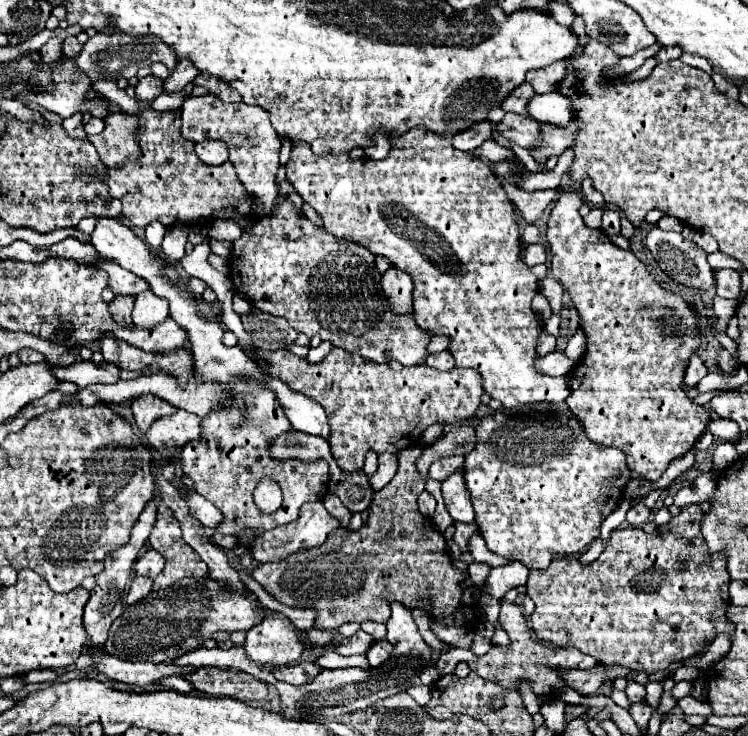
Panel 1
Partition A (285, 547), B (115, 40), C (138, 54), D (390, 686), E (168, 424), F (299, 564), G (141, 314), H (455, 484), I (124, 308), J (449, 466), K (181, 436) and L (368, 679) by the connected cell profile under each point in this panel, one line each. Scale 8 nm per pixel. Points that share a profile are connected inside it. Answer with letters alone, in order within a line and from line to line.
A
B C
D L
E K
F
G
H
I
J

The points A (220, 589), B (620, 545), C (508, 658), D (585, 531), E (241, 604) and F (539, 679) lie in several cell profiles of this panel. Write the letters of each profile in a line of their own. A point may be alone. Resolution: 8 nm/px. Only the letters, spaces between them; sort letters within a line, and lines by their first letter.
A E
B
C F
D

